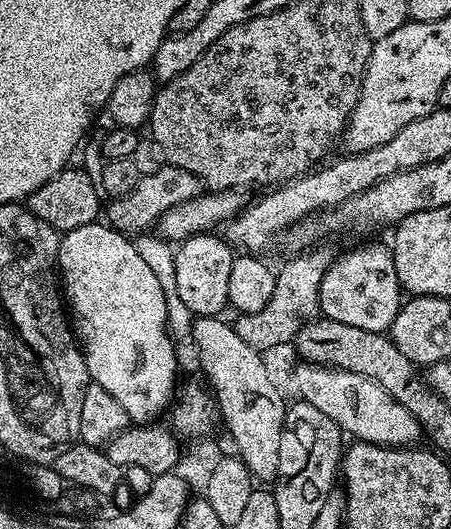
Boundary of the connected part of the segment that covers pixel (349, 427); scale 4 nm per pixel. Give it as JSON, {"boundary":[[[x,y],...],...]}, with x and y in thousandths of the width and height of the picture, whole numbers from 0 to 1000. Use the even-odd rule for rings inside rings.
{"boundary":[[[676,681],[659,686],[652,699],[652,730],[661,735],[659,750],[710,771],[727,794],[736,794],[778,830],[823,836],[836,843],[914,843],[938,826],[940,815],[927,803],[922,786],[878,758],[834,718],[805,707],[747,699],[741,692],[703,692]]]}

